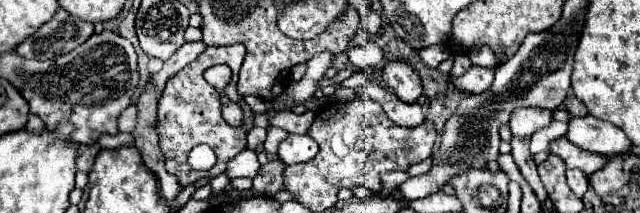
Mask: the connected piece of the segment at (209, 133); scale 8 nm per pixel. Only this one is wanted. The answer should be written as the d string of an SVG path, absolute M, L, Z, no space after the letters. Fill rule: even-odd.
M224 45L224 47L208 47L198 59L194 59L192 63L188 63L182 71L178 71L174 77L168 79L162 97L160 97L160 107L158 107L158 123L156 123L156 131L160 137L160 149L164 153L164 165L166 171L170 175L174 175L182 187L198 181L200 177L212 179L220 173L226 171L226 163L232 161L240 151L246 149L246 133L254 127L254 113L252 109L246 105L246 101L238 95L236 91L236 83L238 83L238 71L242 67L242 59L246 55L246 47L242 45ZM224 63L232 69L232 81L226 87L226 95L238 103L244 111L244 125L242 127L230 127L224 119L222 119L222 105L220 105L220 95L218 91L208 85L204 81L204 71L206 67ZM206 143L218 157L216 165L208 171L194 171L188 165L188 155L196 145Z

